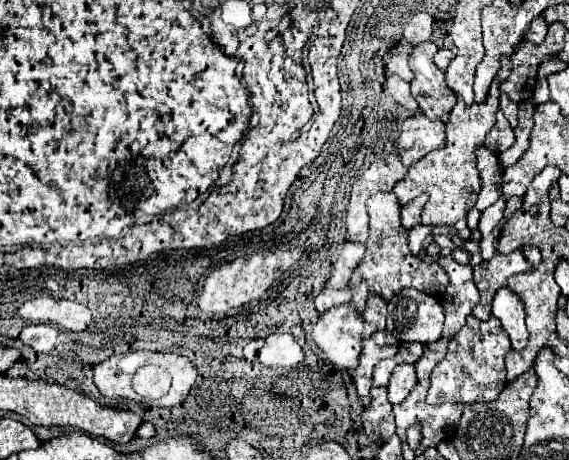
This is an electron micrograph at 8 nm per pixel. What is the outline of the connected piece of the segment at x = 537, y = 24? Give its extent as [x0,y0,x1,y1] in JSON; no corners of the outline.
[525,16,547,44]

